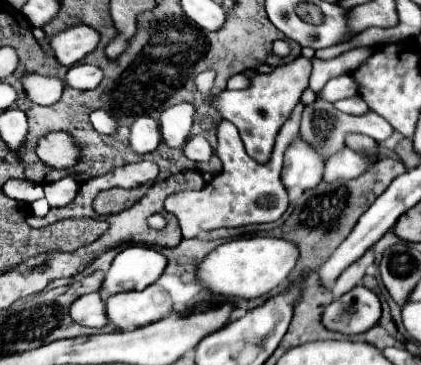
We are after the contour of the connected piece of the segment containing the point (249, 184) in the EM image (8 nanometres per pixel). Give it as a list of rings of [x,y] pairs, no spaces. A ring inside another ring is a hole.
[[[299,101],[293,113],[289,115],[289,121],[279,129],[273,157],[263,165],[255,163],[247,155],[237,127],[225,119],[219,121],[217,155],[222,163],[221,173],[214,175],[210,183],[207,183],[201,191],[179,191],[165,199],[165,211],[177,217],[185,239],[197,237],[201,231],[213,231],[219,227],[243,227],[243,225],[253,225],[253,223],[271,223],[271,221],[277,221],[287,211],[289,195],[287,195],[285,185],[281,183],[281,165],[283,165],[283,153],[287,145],[299,133],[301,111],[303,111],[303,103]]]

